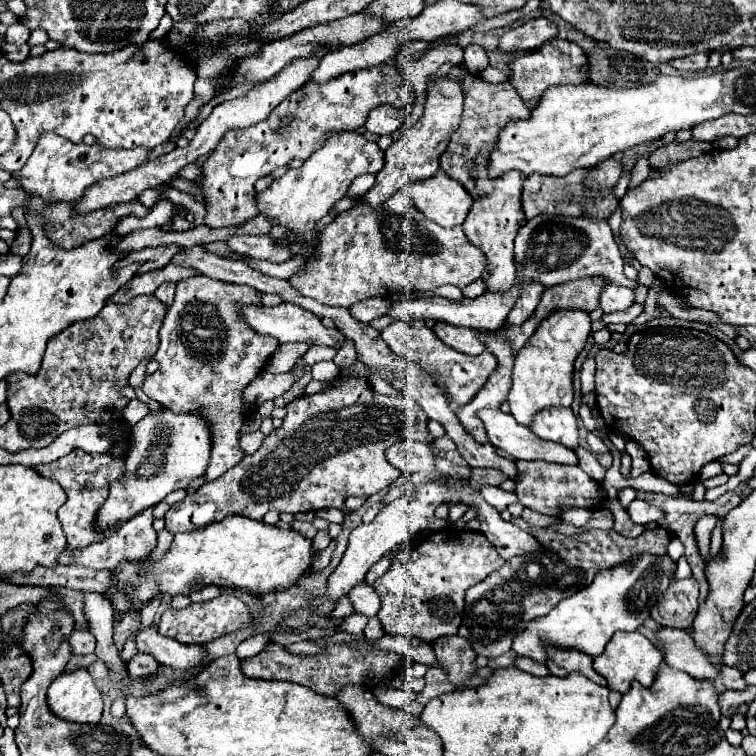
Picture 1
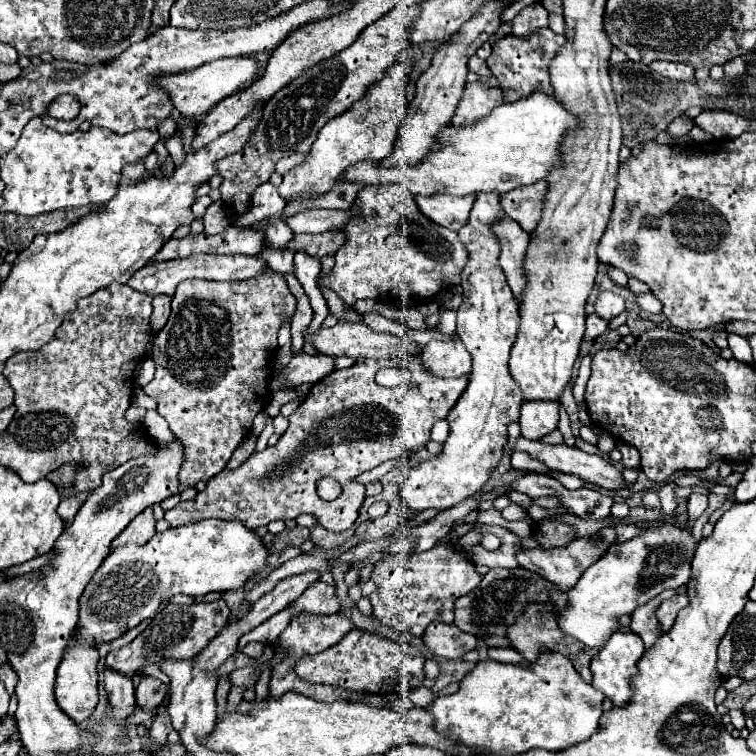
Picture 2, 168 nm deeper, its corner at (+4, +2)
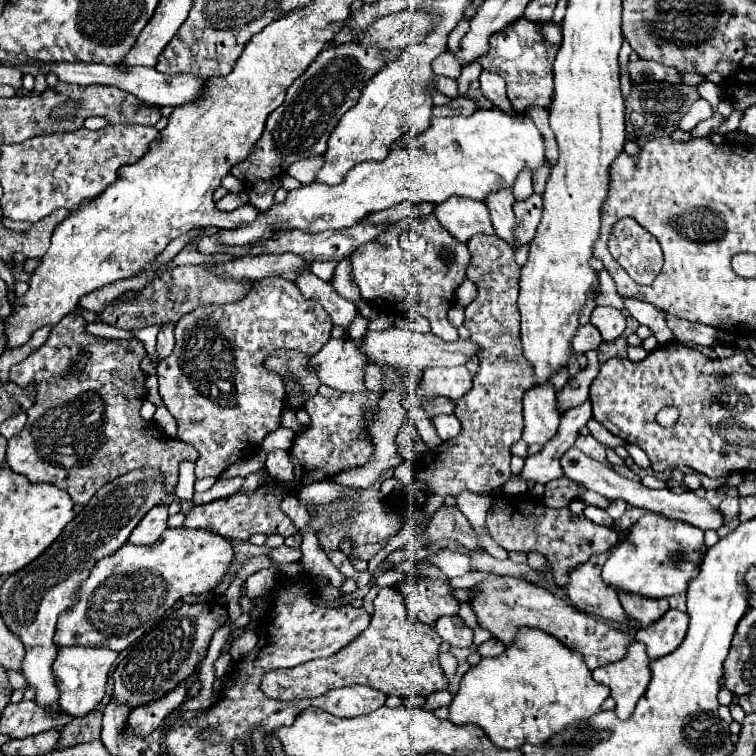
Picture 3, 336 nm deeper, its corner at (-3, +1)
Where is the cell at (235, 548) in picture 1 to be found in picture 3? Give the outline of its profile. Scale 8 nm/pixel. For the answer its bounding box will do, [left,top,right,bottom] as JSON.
[54,528,232,652]

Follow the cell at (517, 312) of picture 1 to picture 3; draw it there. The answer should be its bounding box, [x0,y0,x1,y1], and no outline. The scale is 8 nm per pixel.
[484,190,516,244]

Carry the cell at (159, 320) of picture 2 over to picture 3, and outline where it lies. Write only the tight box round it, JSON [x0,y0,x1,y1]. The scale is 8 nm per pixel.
[156,324,174,360]

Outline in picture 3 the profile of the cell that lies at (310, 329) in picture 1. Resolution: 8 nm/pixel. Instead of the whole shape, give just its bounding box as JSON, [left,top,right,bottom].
[356,328,480,368]

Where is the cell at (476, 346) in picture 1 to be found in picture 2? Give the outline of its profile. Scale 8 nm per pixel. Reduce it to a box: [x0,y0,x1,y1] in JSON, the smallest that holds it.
[423,335,471,377]

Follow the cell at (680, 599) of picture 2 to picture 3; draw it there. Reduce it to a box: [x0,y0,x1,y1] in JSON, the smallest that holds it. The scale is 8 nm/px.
[636,610,688,660]

